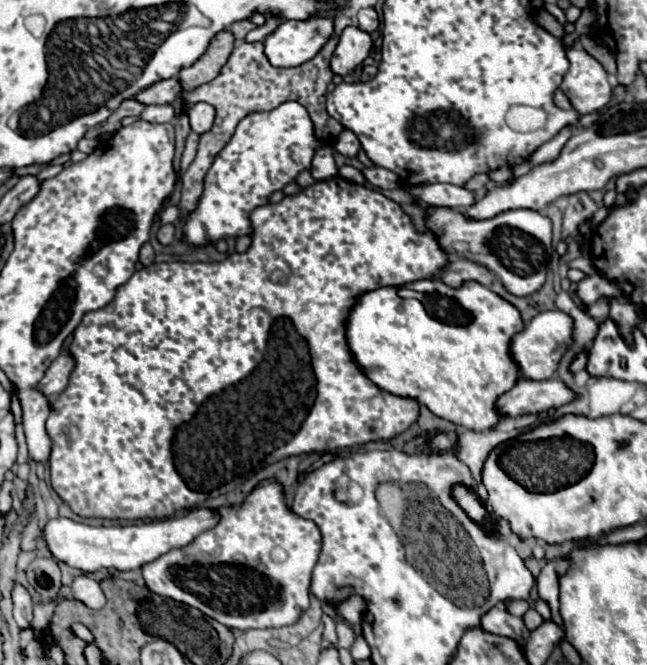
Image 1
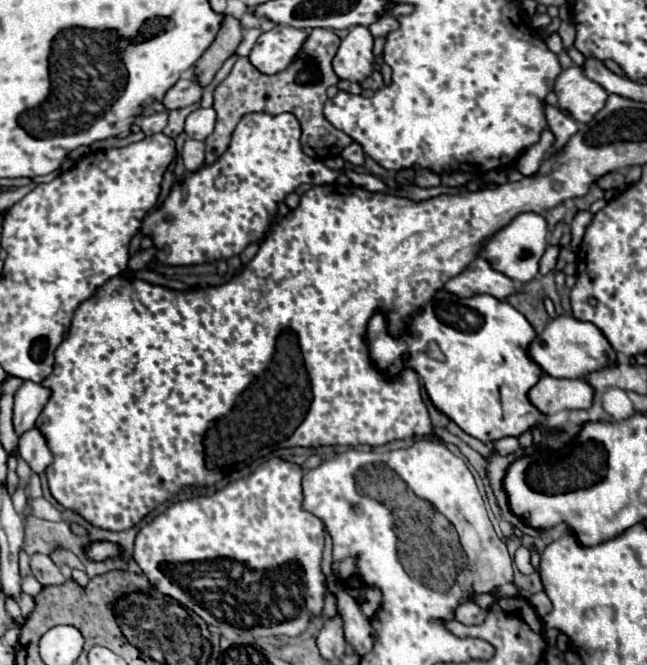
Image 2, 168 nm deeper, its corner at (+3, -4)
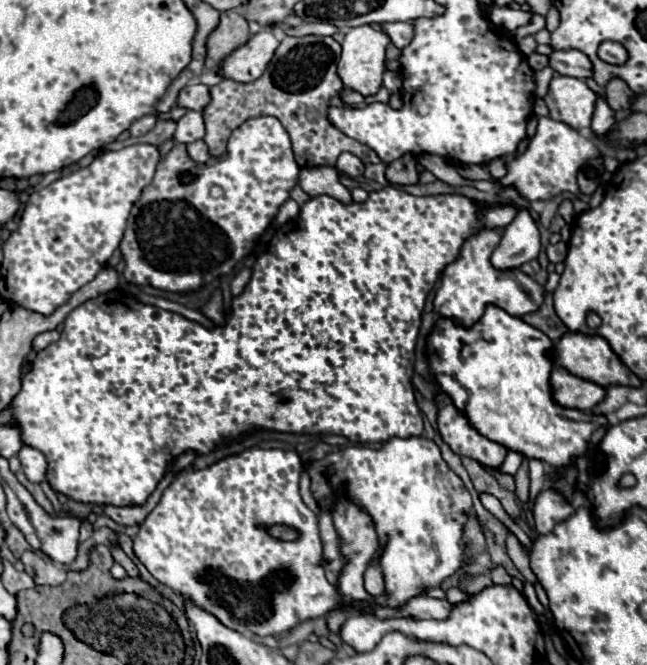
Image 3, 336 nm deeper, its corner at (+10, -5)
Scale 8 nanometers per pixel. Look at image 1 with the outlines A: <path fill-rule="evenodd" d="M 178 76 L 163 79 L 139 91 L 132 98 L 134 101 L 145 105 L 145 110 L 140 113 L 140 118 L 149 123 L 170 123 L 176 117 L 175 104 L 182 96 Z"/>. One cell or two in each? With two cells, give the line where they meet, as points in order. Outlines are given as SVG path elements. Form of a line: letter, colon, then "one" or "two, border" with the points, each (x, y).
A: two, border (174, 104), (167, 102), (145, 105)

